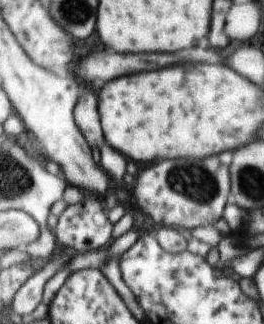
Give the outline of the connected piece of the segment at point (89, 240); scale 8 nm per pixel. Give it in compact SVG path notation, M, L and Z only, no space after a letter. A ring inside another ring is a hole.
M83 192L85 198L69 205L59 216L54 235L66 248L78 251L92 251L90 247L108 245L110 241L110 219L102 209L100 199Z

